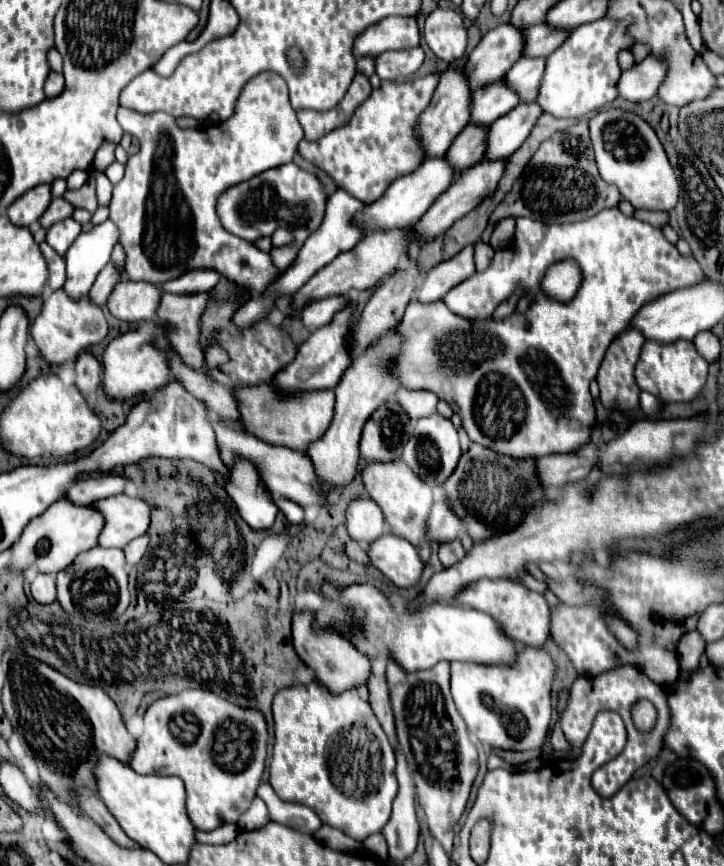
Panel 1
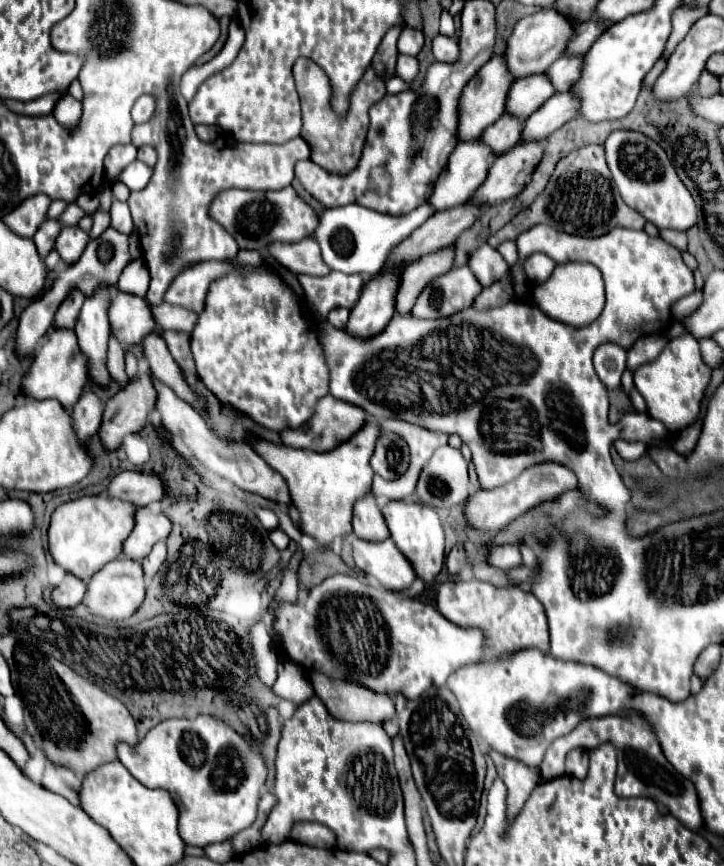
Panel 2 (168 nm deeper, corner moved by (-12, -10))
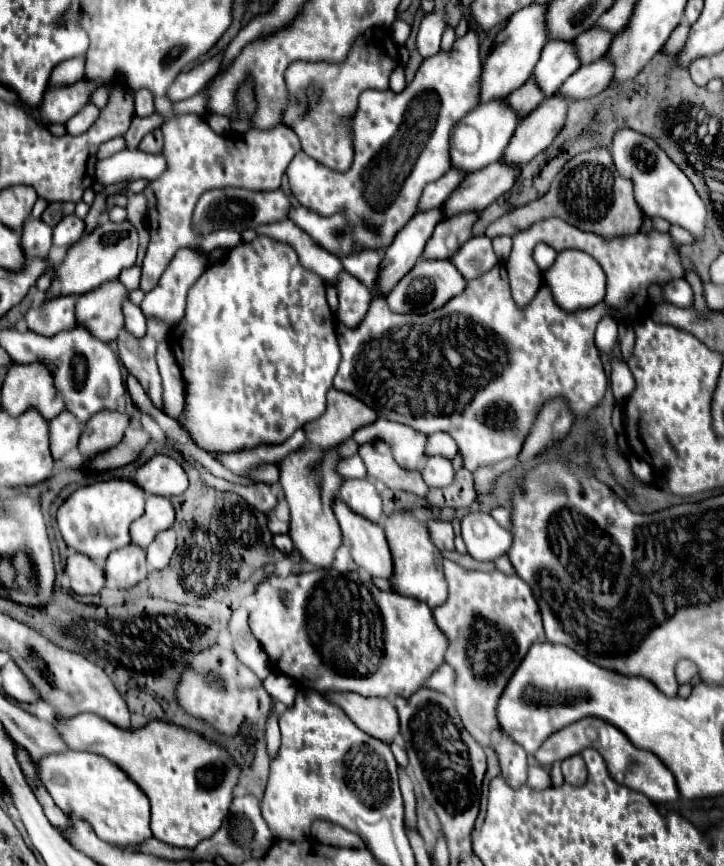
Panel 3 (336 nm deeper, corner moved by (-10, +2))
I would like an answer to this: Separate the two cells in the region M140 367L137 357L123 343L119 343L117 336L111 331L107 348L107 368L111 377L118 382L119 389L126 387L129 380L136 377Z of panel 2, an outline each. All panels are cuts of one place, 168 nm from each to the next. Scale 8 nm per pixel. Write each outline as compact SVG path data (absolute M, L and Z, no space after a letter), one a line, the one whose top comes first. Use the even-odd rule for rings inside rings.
M113 331L109 333L108 348L107 348L107 368L111 377L114 377L118 382L119 389L126 387L129 382L129 378L124 371L124 350L126 346L123 343L119 343L117 336L113 334Z
M127 347L124 350L124 371L126 372L126 375L128 376L129 380L132 380L132 378L136 377L136 374L138 371L140 371L140 363L137 360L137 357L131 353Z

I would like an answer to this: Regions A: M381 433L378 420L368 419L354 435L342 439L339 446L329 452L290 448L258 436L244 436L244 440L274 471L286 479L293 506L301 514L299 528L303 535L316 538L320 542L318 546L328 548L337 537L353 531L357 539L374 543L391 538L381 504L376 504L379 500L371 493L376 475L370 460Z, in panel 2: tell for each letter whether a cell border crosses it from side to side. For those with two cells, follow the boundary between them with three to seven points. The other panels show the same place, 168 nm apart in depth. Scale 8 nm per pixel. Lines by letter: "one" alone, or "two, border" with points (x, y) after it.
A: two, border (371, 493), (367, 493), (353, 505), (353, 514), (350, 521), (353, 530)

